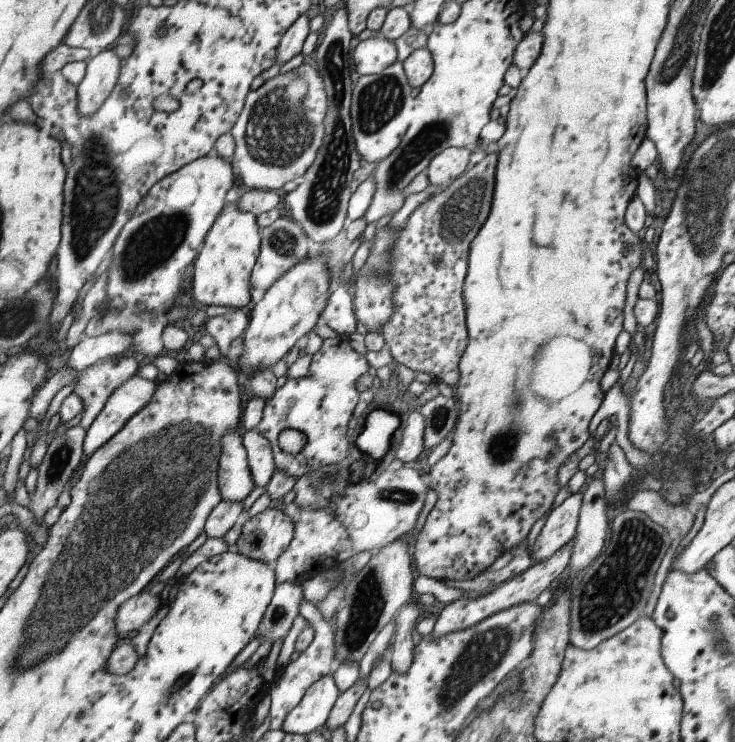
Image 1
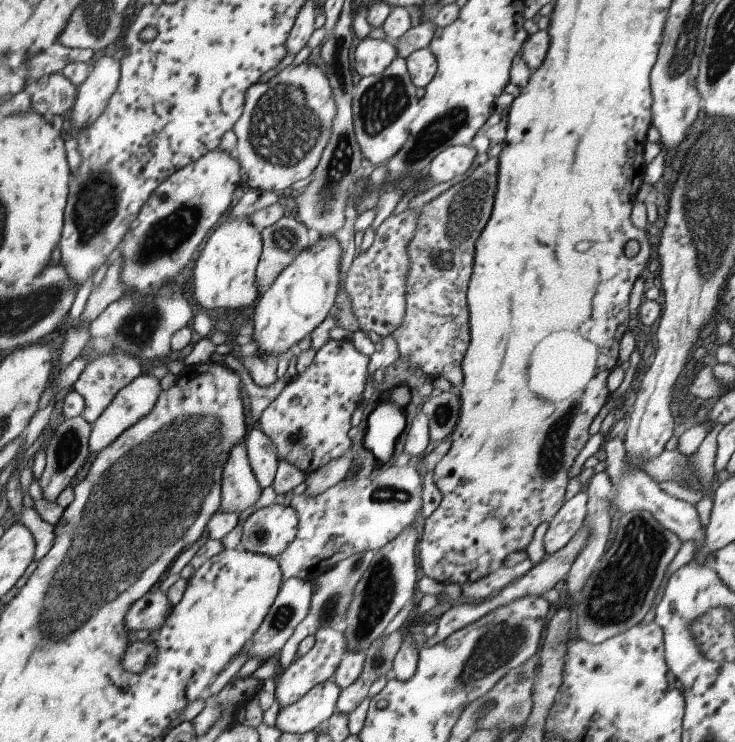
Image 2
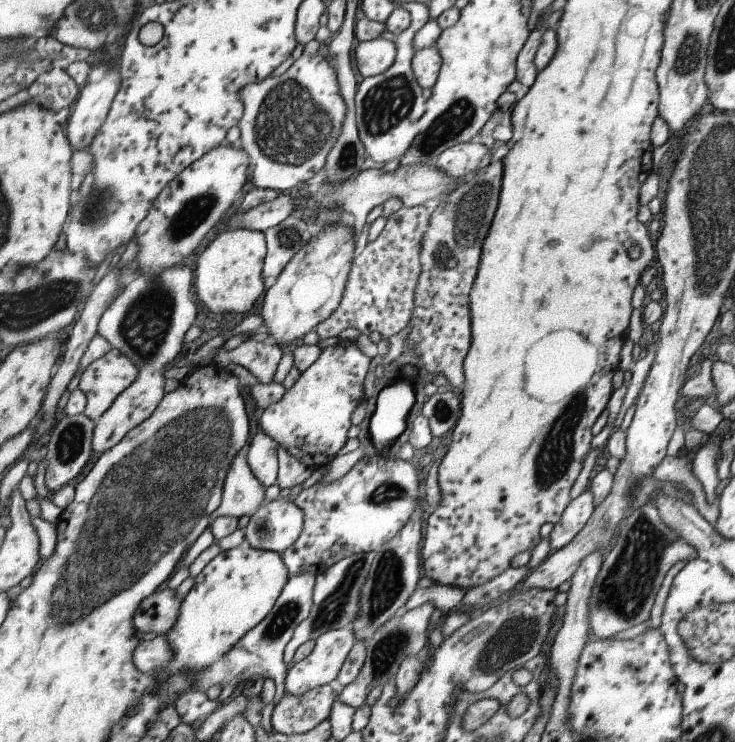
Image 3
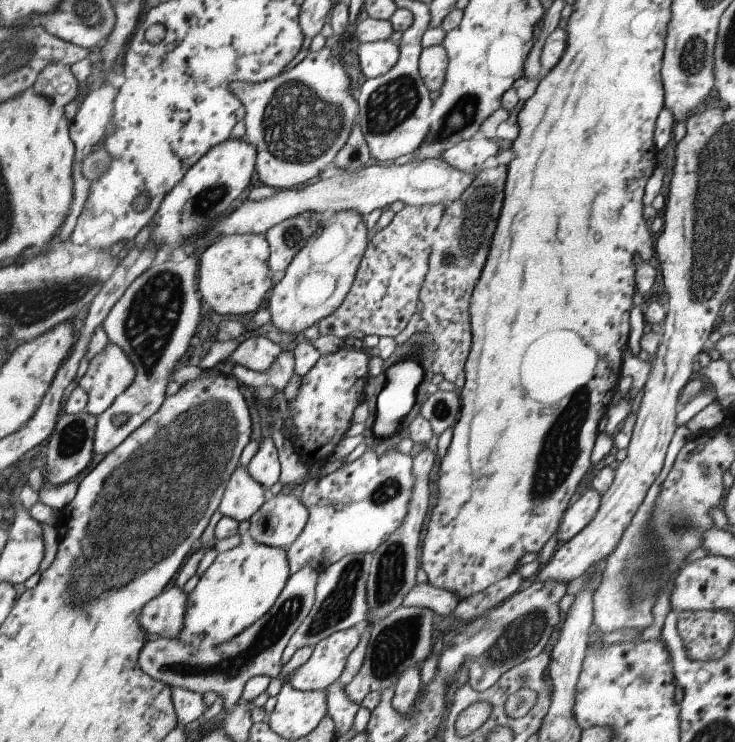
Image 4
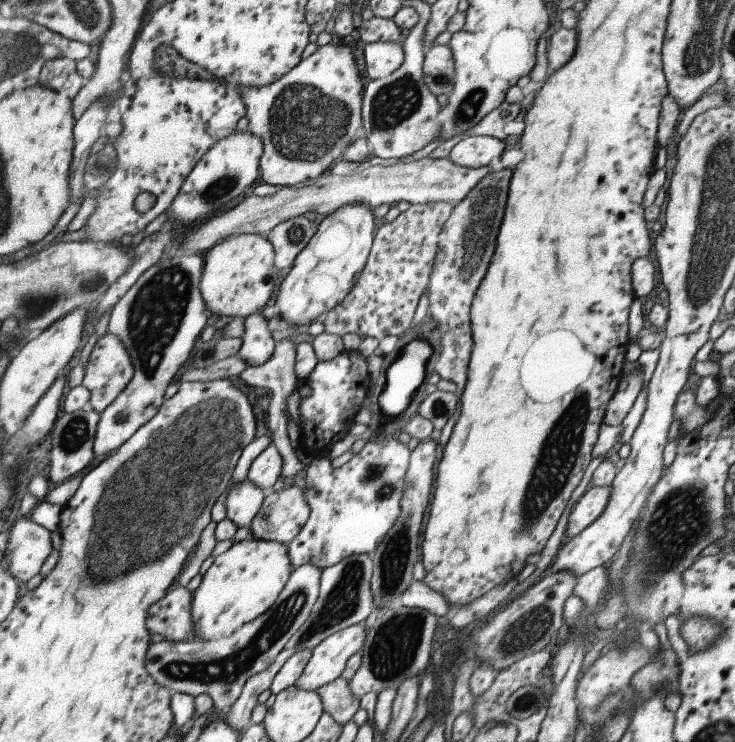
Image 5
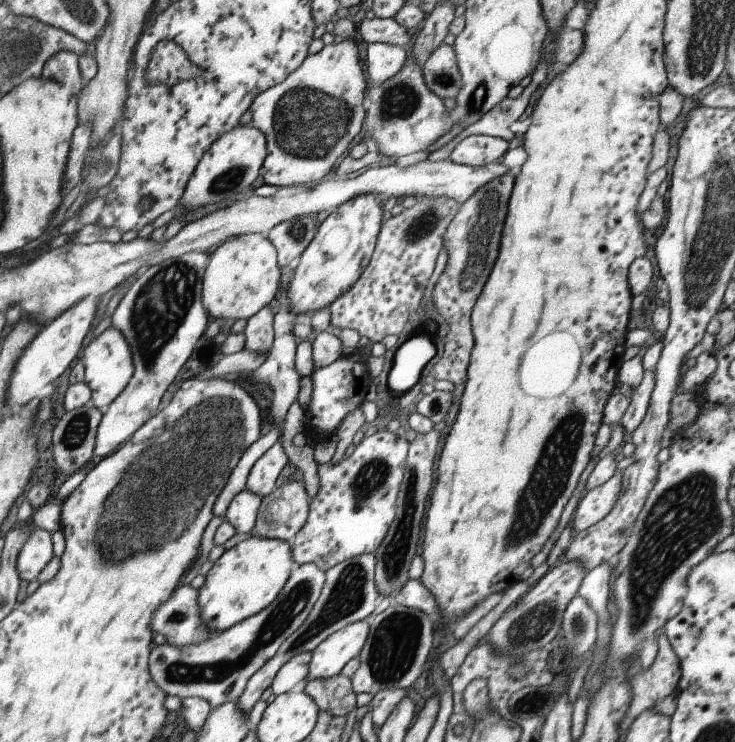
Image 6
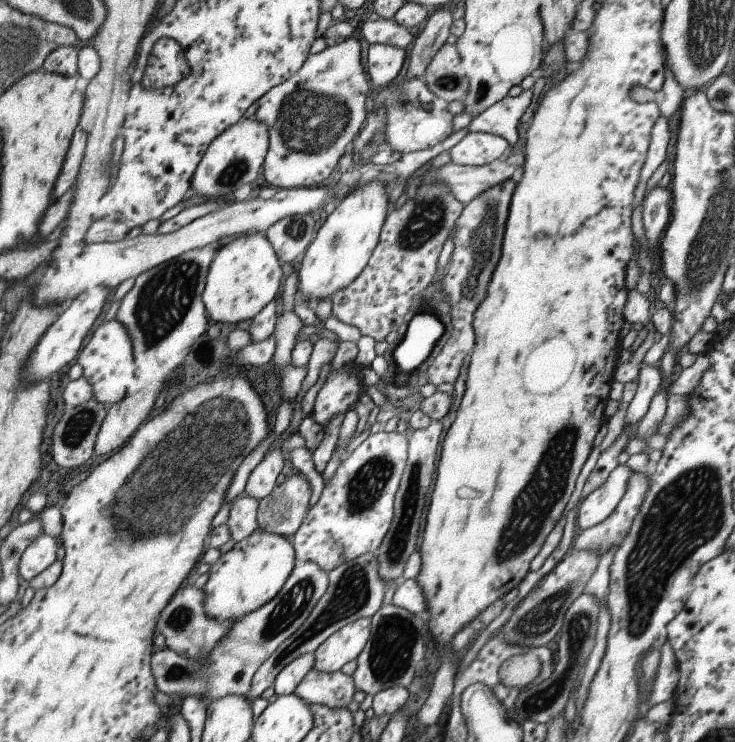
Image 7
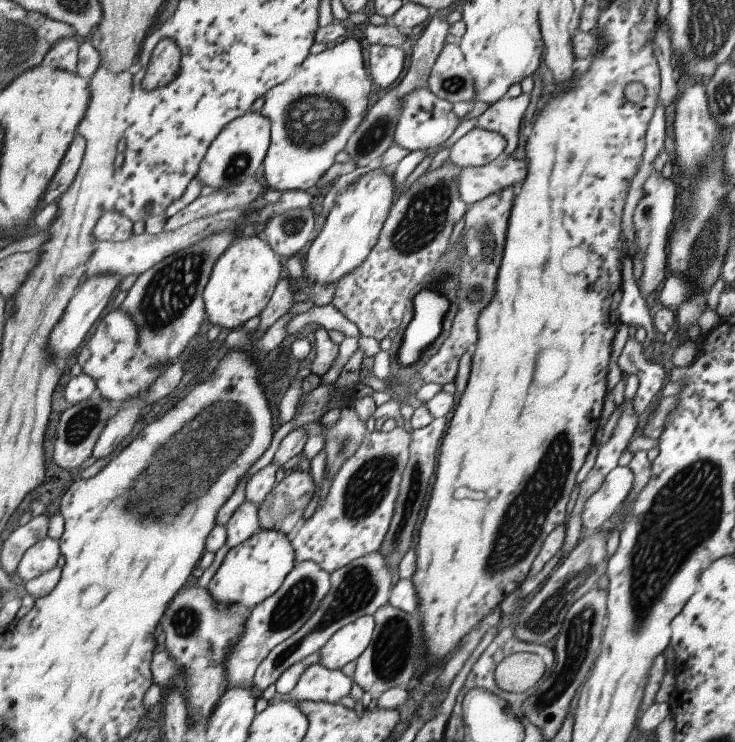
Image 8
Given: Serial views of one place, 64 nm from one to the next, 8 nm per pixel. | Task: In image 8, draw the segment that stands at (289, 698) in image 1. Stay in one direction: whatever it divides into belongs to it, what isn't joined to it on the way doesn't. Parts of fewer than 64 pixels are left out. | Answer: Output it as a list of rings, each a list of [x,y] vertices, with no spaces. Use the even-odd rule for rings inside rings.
[[[369,615],[343,626],[319,648],[319,664],[335,670],[355,661],[367,647],[372,633],[373,618]]]

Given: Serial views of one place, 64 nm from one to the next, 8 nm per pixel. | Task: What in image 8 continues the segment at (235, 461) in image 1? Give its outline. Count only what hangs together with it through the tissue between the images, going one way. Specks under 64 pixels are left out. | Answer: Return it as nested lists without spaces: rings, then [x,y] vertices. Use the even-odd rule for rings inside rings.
[[[243,500],[235,510],[229,520],[224,525],[226,531],[225,546],[228,549],[241,544],[243,540],[247,540],[259,530],[259,522],[257,518],[258,506],[253,502]]]

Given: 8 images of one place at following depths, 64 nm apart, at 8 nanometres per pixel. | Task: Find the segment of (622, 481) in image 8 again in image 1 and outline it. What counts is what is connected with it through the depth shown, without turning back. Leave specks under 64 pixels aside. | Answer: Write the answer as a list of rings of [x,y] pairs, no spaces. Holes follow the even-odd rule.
[[[578,490],[550,510],[533,544],[533,562],[549,558],[574,538],[581,503],[582,490]]]

